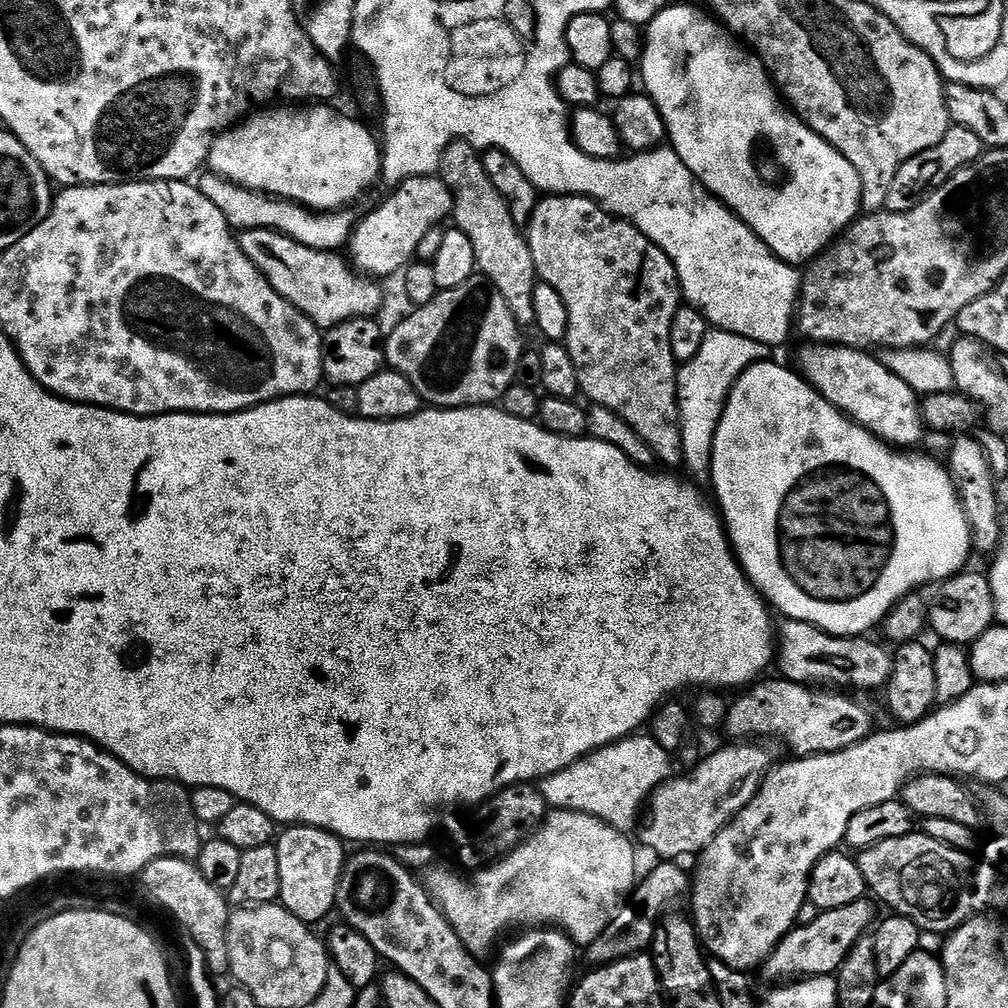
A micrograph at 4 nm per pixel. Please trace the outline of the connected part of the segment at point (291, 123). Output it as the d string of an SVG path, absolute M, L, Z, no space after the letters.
M268 106L263 110L257 110L247 118L241 119L232 125L226 132L220 133L212 144L212 149L206 161L207 167L215 175L227 180L229 184L237 184L239 188L249 188L252 192L262 192L265 196L275 196L277 200L290 200L299 204L301 208L307 208L317 212L335 212L347 209L375 180L379 181L382 176L382 144L379 139L372 137L372 132L364 124L343 116L340 112L328 108L332 106Z

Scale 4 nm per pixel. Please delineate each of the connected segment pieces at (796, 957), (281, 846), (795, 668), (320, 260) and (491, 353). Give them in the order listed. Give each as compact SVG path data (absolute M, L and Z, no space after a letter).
M865 898L850 902L838 910L817 911L813 920L801 923L787 932L776 944L776 949L763 961L764 976L769 985L779 986L806 976L830 976L840 971L840 963L850 954L857 941L867 935L868 929L877 923L877 905Z
M288 826L279 833L275 846L278 850L278 870L282 877L279 899L282 907L309 926L316 926L319 920L333 915L338 882L346 859L345 845L340 837L320 828Z
M785 619L782 623L784 623L781 628L779 625L778 628L778 649L776 652L776 664L781 672L781 677L785 680L793 681L796 684L815 684L814 682L822 682L824 686L837 686L843 688L842 686L846 686L848 688L861 688L862 691L868 692L871 688L880 688L883 689L885 685L887 685L888 679L890 678L890 674L892 673L892 657L893 653L891 651L887 652L886 649L883 648L885 645L883 643L875 644L874 641L868 640L872 638L865 638L864 636L834 636L830 635L828 632L822 631L820 628L813 626L810 623L802 622L801 620L790 620Z
M245 228L239 233L238 243L242 254L246 254L246 258L263 274L266 282L274 286L276 293L286 298L286 302L294 305L299 312L306 314L306 318L313 320L317 328L321 330L333 328L347 320L375 317L377 315L375 312L384 304L384 292L376 285L379 283L357 272L343 255L335 251L311 248L269 228Z
M475 274L469 277L468 280L462 282L461 285L454 286L453 289L437 291L434 299L419 305L415 310L412 310L412 313L410 313L393 332L389 331L387 333L384 354L387 367L393 372L410 378L410 386L414 386L414 390L418 390L421 401L423 401L425 405L433 408L492 406L503 397L504 392L508 387L517 383L518 376L516 376L516 371L519 370L520 359L524 356L524 340L520 335L522 335L522 329L518 321L514 318L514 314L510 314L510 306L506 306L506 298L502 298L502 294L498 294L498 290L489 282L489 280L485 280L483 276Z

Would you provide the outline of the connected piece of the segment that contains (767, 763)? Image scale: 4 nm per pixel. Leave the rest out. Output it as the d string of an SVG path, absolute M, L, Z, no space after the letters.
M732 742L729 748L708 752L695 768L682 774L686 776L676 774L659 784L646 801L646 819L643 821L644 829L643 824L639 829L639 843L644 843L654 855L660 856L656 858L663 858L668 862L679 861L679 856L695 857L703 852L705 846L760 792L764 777L774 764L771 754L762 745L760 742Z

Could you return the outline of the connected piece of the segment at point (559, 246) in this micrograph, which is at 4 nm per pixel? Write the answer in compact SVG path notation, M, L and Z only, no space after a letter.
M545 195L537 199L534 214L528 217L526 225L526 239L530 246L530 254L534 258L536 275L543 283L558 290L562 302L566 302L568 311L568 334L566 343L570 350L570 358L574 358L574 367L578 369L578 386L580 387L583 399L588 399L592 404L606 406L606 410L614 410L622 422L634 426L634 434L650 446L650 450L656 455L657 461L662 465L669 464L669 469L679 469L684 463L684 451L682 450L682 430L680 429L680 411L678 410L678 398L676 397L676 373L678 365L674 358L674 350L670 350L670 326L674 326L674 314L682 307L682 293L680 290L680 279L676 273L675 266L670 258L657 244L650 242L646 234L638 231L629 220L622 220L613 216L611 212L600 207L596 201L589 196L553 196Z

